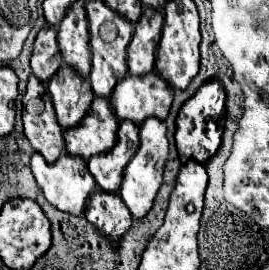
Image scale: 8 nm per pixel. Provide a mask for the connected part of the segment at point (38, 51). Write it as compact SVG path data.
M45 28L37 34L35 44L33 44L33 54L31 54L31 68L37 80L47 84L51 76L59 70L63 58L57 46L57 30L55 28Z

